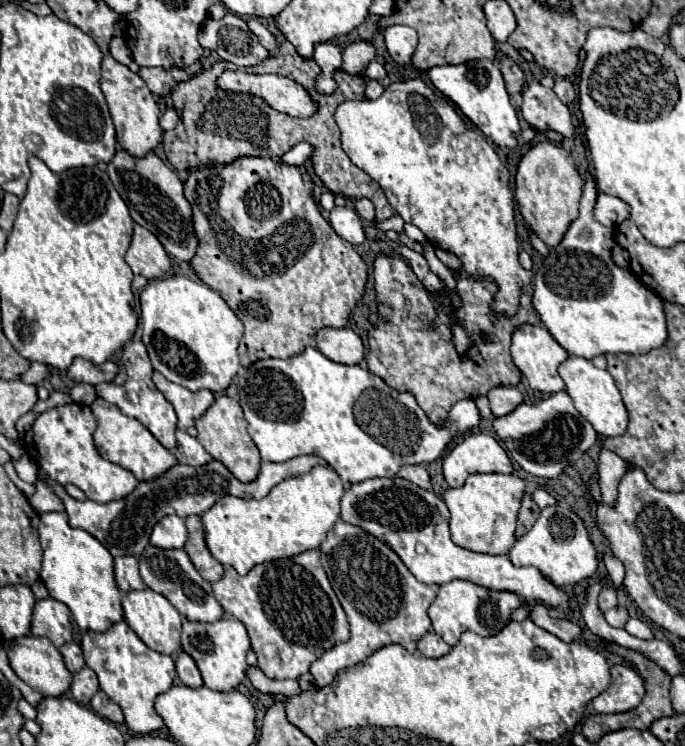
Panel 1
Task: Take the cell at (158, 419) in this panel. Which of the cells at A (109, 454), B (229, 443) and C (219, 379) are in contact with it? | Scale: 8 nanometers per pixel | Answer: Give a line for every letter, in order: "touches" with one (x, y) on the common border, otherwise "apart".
A: touches (136, 419)
B: apart
C: touches (148, 355)

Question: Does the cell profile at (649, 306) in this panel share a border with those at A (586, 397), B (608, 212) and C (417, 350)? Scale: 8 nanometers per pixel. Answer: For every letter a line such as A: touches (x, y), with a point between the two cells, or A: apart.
A: touches (580, 357)
B: touches (595, 219)
C: touches (532, 296)

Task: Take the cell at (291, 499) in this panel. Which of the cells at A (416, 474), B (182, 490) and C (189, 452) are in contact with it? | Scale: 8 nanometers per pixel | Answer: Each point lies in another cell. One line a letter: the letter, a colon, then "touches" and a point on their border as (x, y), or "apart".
A: apart
B: touches (267, 493)
C: apart

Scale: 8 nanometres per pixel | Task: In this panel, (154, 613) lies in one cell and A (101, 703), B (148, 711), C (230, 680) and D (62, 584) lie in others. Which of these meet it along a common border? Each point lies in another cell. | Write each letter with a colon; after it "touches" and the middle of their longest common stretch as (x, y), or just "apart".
A: apart
B: touches (144, 642)
C: touches (180, 634)
D: touches (122, 607)

